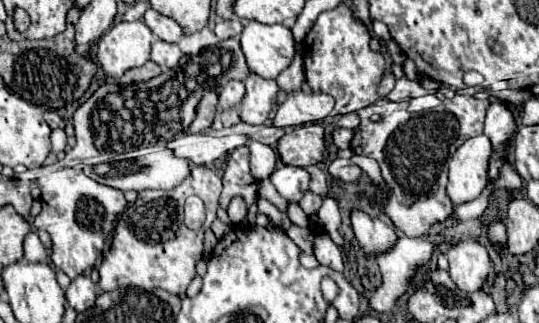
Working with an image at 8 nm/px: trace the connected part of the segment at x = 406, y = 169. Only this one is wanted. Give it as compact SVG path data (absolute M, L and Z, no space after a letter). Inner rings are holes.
M455 96L451 100L443 100L431 112L411 114L407 110L407 102L389 102L383 98L357 110L361 124L355 130L351 148L379 162L383 178L393 188L385 212L393 226L405 236L423 236L435 222L443 222L453 212L453 204L445 192L447 164L465 140L483 134L487 106L489 100ZM371 114L381 114L383 120L371 122Z

